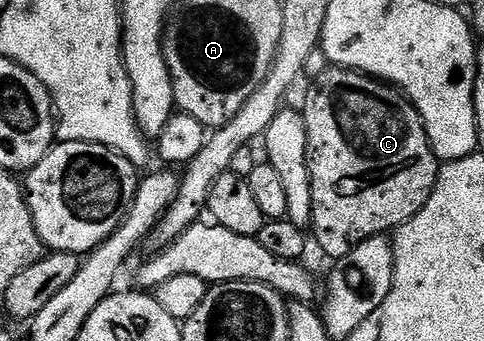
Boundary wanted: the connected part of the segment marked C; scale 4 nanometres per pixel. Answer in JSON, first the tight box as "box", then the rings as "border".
{"box":[304,68,440,259],"border":[[[327,68],[313,82],[314,94],[310,102],[304,108],[306,118],[306,130],[308,131],[308,159],[310,160],[310,182],[312,183],[312,237],[318,240],[318,245],[333,259],[346,257],[360,243],[364,243],[373,237],[380,237],[398,229],[408,219],[415,217],[428,203],[432,191],[438,182],[438,170],[440,162],[432,147],[428,143],[428,135],[424,131],[424,123],[420,119],[418,109],[406,97],[406,94],[395,89],[393,85],[387,85],[385,81],[379,81],[373,77],[367,77],[365,73],[357,73],[354,69]]]}

